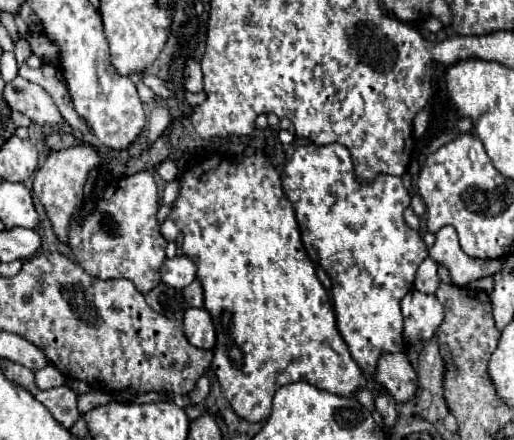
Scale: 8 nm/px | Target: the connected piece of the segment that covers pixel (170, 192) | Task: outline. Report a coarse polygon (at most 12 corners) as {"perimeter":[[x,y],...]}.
{"perimeter":[[179,181],[167,183],[161,205],[171,205],[179,191]]}

